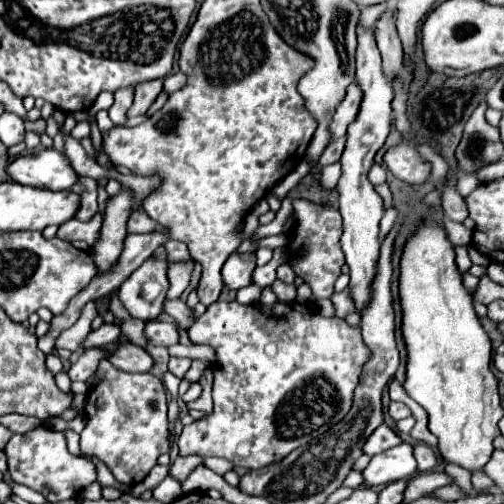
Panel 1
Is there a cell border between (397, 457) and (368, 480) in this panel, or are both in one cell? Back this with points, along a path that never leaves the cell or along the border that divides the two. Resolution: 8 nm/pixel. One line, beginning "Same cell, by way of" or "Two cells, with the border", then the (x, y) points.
Same cell, by way of (385, 472)

